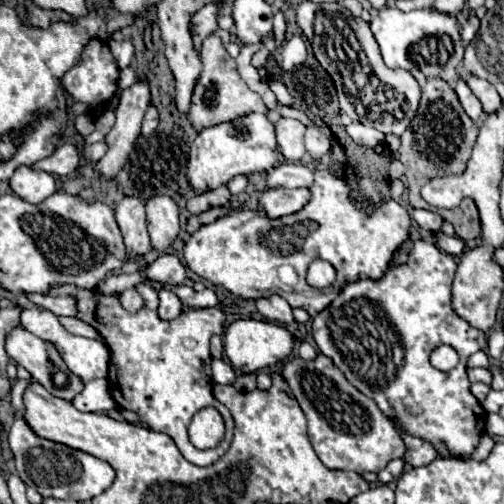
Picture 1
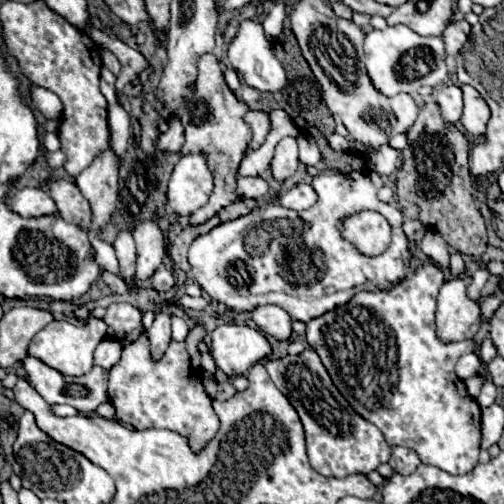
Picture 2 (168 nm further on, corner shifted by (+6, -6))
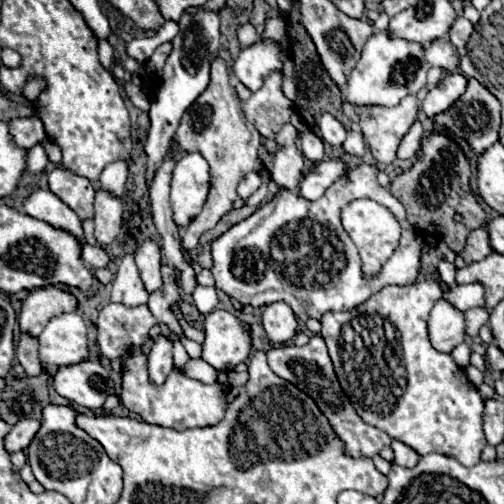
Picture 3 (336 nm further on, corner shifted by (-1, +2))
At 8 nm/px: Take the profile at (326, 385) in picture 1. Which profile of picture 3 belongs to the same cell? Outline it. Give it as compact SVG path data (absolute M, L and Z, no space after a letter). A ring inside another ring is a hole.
M312 336L310 342L302 348L298 346L282 346L282 348L272 348L266 352L268 354L268 366L284 380L296 384L300 390L304 390L308 396L312 396L318 404L318 408L328 416L334 432L344 440L346 444L346 452L350 456L368 456L372 458L374 454L378 454L384 446L390 446L392 438L370 426L370 424L364 424L360 420L360 416L356 416L356 412L352 412L352 404L348 404L348 396L344 396L340 384L338 384L338 378L334 374L334 368L332 368L332 360L328 356L328 350L326 350L326 342L322 336Z

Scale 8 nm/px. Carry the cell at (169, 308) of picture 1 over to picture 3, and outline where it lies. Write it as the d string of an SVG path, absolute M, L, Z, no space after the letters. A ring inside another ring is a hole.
M162 336L152 344L152 350L148 354L150 382L154 386L162 386L172 370L174 370L174 366L172 366L172 340L168 336Z

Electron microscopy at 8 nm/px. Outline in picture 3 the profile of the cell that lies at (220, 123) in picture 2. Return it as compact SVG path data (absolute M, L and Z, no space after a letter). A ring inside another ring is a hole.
M216 58L212 62L210 84L196 98L196 102L184 112L174 134L174 142L182 152L200 152L210 166L210 194L208 194L206 206L200 212L200 216L196 216L196 220L190 222L190 226L186 228L182 236L182 248L192 250L196 248L200 236L208 228L214 228L216 222L234 208L234 202L238 200L236 184L248 172L258 168L258 154L260 154L260 144L262 144L260 132L254 128L254 124L246 120L240 106L240 98L228 82L228 70L222 58Z

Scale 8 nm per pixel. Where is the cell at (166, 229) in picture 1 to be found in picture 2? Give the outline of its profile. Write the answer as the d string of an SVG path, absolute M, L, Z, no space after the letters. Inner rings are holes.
M155 220L139 222L133 236L137 244L137 278L147 280L157 266L161 266L163 256L167 254L167 242Z

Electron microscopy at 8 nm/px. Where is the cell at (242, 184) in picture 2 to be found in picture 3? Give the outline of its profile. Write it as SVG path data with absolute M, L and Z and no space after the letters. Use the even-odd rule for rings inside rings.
M250 172L250 174L246 174L246 176L242 178L242 182L238 184L236 192L238 192L238 196L240 196L242 200L246 200L248 196L252 196L252 194L260 188L260 184L262 184L262 178L260 178L256 172Z

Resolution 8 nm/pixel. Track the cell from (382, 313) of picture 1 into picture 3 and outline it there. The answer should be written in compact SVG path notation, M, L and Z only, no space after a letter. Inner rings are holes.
M420 280L412 286L384 286L380 292L376 292L368 302L364 302L362 306L354 308L352 312L326 312L322 316L322 338L326 340L328 344L328 350L330 350L330 358L334 362L334 370L336 370L336 376L340 380L340 386L344 390L344 394L350 398L356 414L366 422L366 424L372 424L380 430L384 430L390 438L394 440L400 440L404 442L406 446L414 448L420 456L424 454L430 454L430 452L440 452L440 454L446 454L446 456L454 456L460 464L464 466L474 466L480 462L480 452L482 448L486 446L486 438L484 438L484 432L482 432L482 410L484 410L484 400L482 396L478 394L476 386L466 378L464 370L452 360L450 354L442 354L442 352L436 352L428 340L428 330L426 330L426 320L428 320L428 312L432 310L434 302L442 298L442 288L438 282L434 280ZM344 324L350 324L354 328L354 340L352 342L346 342L344 340Z

